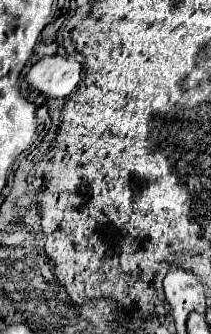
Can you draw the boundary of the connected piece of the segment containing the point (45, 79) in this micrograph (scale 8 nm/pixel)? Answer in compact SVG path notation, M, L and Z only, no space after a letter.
M43 56L27 72L27 80L33 88L51 98L69 96L81 80L81 64L73 58Z

